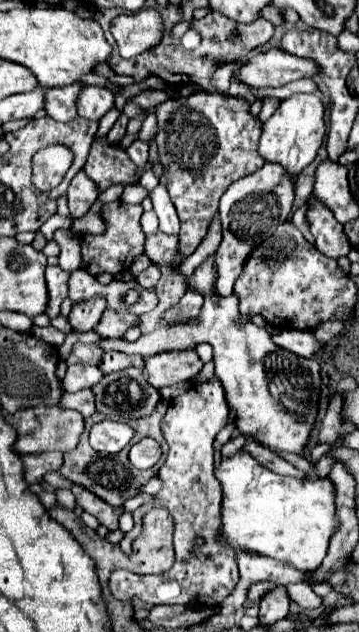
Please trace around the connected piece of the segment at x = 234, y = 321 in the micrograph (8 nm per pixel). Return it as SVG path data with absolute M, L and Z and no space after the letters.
M210 255L188 279L188 291L198 291L204 297L204 305L190 325L180 325L174 329L156 329L154 333L142 335L138 341L128 343L126 339L104 339L100 341L102 351L122 351L128 355L148 357L160 351L186 349L186 339L210 343L214 349L214 371L220 379L230 411L236 417L236 427L242 435L254 437L258 443L270 449L282 449L290 453L300 453L308 441L318 413L320 397L320 367L316 359L302 359L282 351L272 343L270 333L264 327L252 323L238 325L238 297L220 297L214 291L216 283L214 255Z

